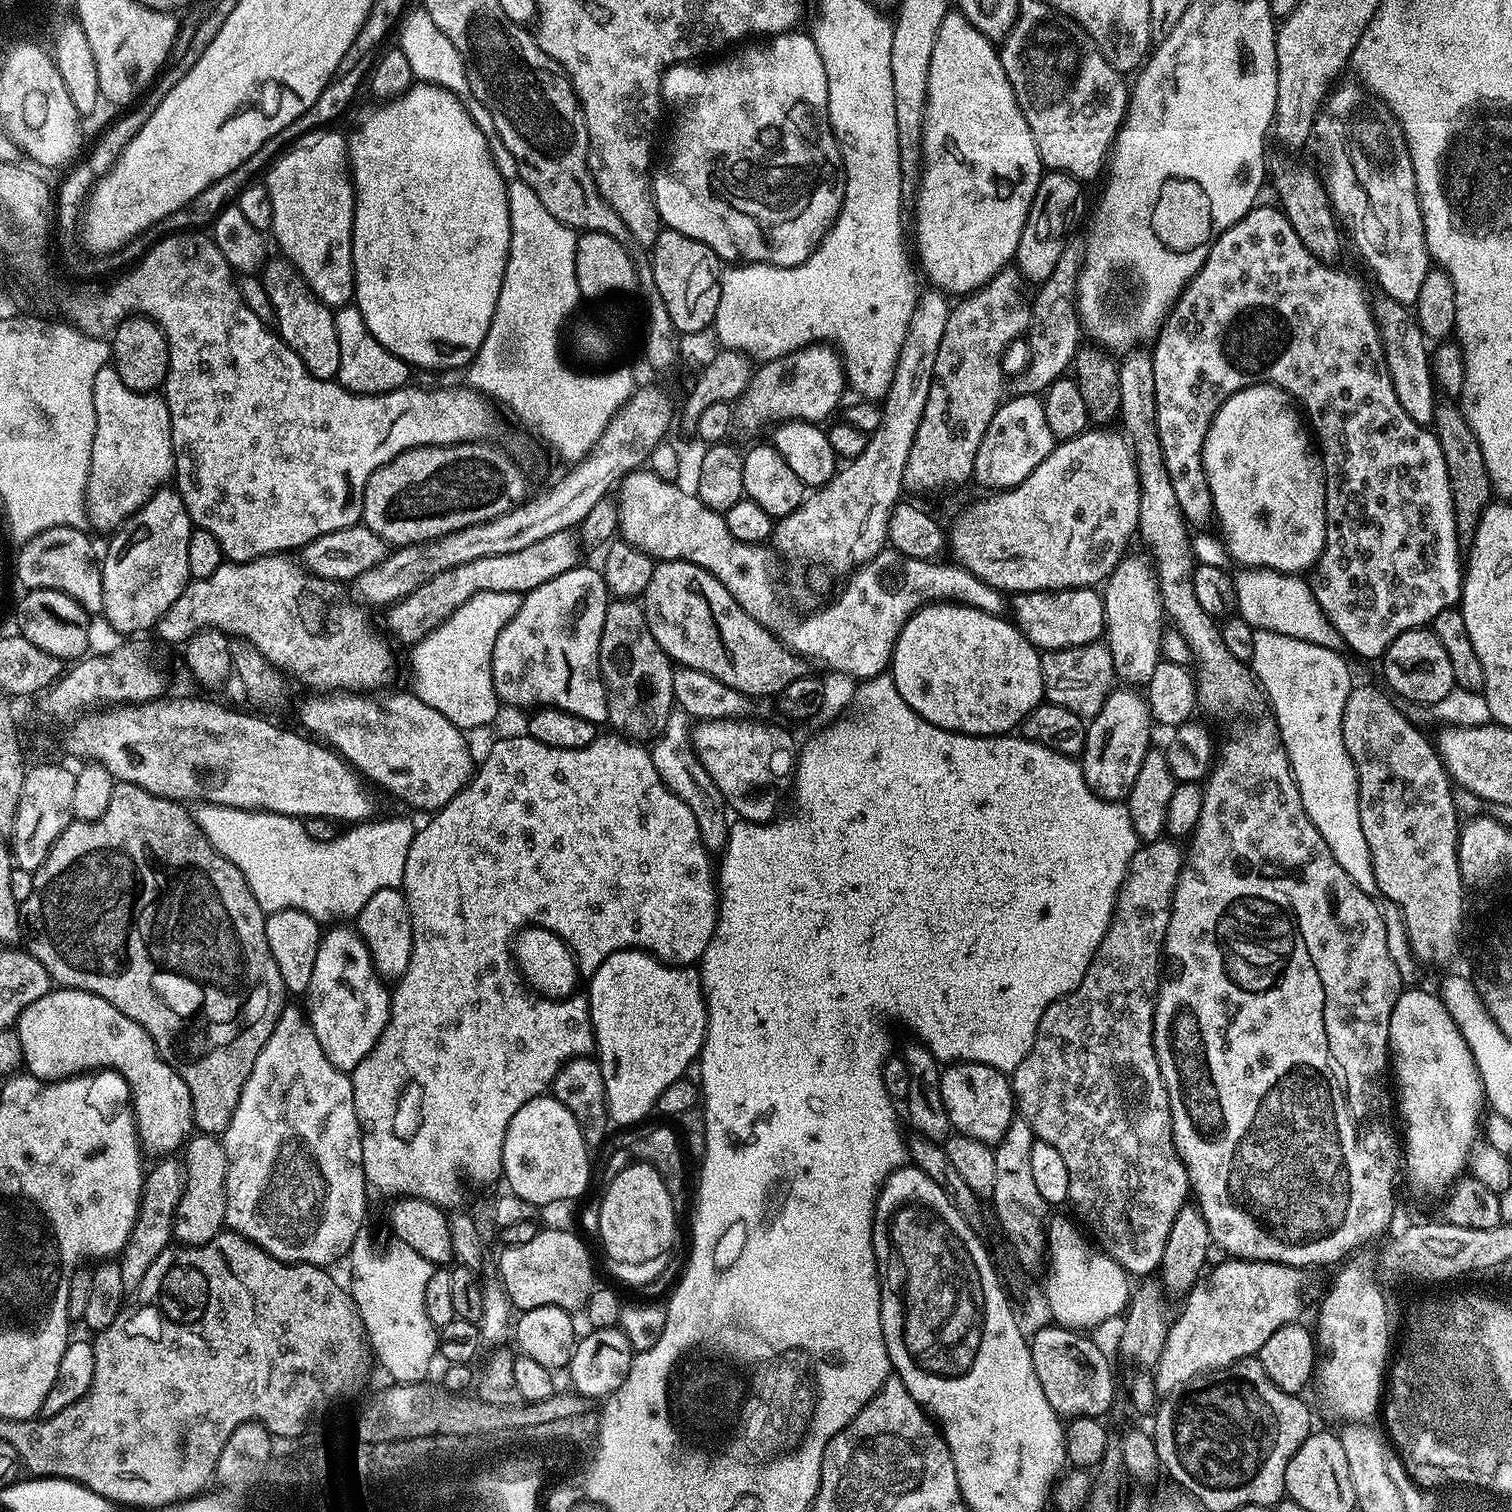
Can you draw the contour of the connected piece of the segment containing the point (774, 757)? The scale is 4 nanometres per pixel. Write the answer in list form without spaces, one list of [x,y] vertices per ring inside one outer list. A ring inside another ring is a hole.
[[[744,719],[699,721],[692,728],[692,749],[714,786],[723,794],[725,805],[735,815],[737,812],[741,821],[767,824],[781,811],[780,799],[787,788],[789,791],[798,759],[798,744],[784,728]]]

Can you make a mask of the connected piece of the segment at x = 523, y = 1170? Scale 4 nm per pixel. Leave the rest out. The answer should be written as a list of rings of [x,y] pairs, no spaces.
[[[550,1094],[535,1096],[522,1106],[522,1110],[518,1110],[518,1114],[514,1114],[514,1118],[510,1118],[510,1126],[506,1130],[502,1146],[502,1176],[505,1181],[508,1179],[507,1191],[537,1206],[561,1198],[579,1201],[588,1188],[588,1155],[589,1146],[582,1138],[582,1130],[578,1130],[578,1122],[574,1122],[574,1114],[570,1114],[570,1110]]]

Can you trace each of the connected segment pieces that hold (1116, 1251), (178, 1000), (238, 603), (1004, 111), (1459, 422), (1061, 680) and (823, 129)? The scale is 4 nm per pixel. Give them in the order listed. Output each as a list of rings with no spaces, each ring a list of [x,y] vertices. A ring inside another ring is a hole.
[[[1161,838],[1155,840],[1153,844],[1137,847],[1134,858],[1128,864],[1126,878],[1120,884],[1120,893],[1116,895],[1116,906],[1112,909],[1110,926],[1082,982],[1073,992],[1066,994],[1060,1000],[1055,1000],[1044,1011],[1030,1054],[1026,1054],[1026,1058],[1022,1058],[1022,1062],[1018,1062],[1018,1066],[1010,1074],[1012,1094],[1016,1097],[1019,1115],[1032,1128],[1032,1133],[1036,1135],[1037,1140],[1054,1146],[1054,1150],[1062,1154],[1066,1170],[1070,1174],[1070,1194],[1067,1203],[1072,1204],[1073,1210],[1080,1215],[1079,1223],[1089,1233],[1092,1231],[1096,1235],[1095,1243],[1115,1258],[1124,1267],[1124,1271],[1133,1277],[1148,1276],[1151,1272],[1153,1275],[1159,1269],[1162,1262],[1162,1250],[1166,1250],[1166,1238],[1170,1238],[1170,1226],[1174,1226],[1174,1218],[1178,1218],[1178,1210],[1185,1207],[1187,1200],[1184,1199],[1189,1199],[1190,1196],[1188,1171],[1176,1153],[1176,1140],[1172,1136],[1172,1107],[1162,1078],[1162,1070],[1158,1066],[1156,1047],[1152,1041],[1152,1019],[1156,1013],[1156,994],[1160,990],[1162,979],[1162,945],[1168,929],[1168,914],[1172,910],[1172,895],[1182,867],[1182,848],[1180,852],[1176,844],[1179,843],[1168,838]]]
[[[113,783],[106,814],[97,820],[73,819],[52,845],[50,854],[46,854],[46,862],[32,873],[33,892],[19,903],[20,926],[26,950],[35,960],[42,962],[42,966],[46,966],[48,975],[59,987],[98,994],[98,998],[106,998],[114,1010],[122,1010],[126,1018],[138,1022],[148,1031],[160,1057],[180,1075],[190,1092],[195,1131],[220,1138],[226,1126],[230,1126],[230,1118],[234,1118],[242,1086],[246,1086],[246,1078],[250,1078],[250,1070],[254,1070],[254,1062],[258,1054],[262,1054],[262,1046],[266,1046],[270,1034],[274,1034],[278,1018],[284,1013],[286,989],[282,974],[278,974],[278,962],[274,962],[274,954],[270,954],[270,942],[266,942],[266,914],[262,906],[258,906],[242,870],[214,850],[197,817],[193,813],[191,816],[184,808],[187,807],[183,803],[156,796],[137,784]]]
[[[277,554],[274,556],[260,556],[256,560],[247,560],[245,564],[235,562],[225,562],[220,565],[218,570],[214,570],[214,574],[210,574],[210,578],[202,578],[201,580],[192,580],[182,590],[182,594],[178,594],[178,598],[174,598],[174,606],[170,606],[170,610],[166,610],[166,614],[162,614],[158,625],[158,631],[162,639],[170,644],[183,645],[196,632],[203,632],[206,628],[216,628],[219,632],[224,633],[229,638],[243,640],[245,644],[254,646],[258,650],[258,654],[262,654],[262,658],[266,658],[275,668],[280,669],[285,677],[297,680],[300,684],[305,684],[308,688],[316,688],[320,694],[372,694],[377,690],[375,688],[384,688],[396,676],[396,656],[392,653],[390,645],[384,641],[384,636],[378,629],[372,625],[372,620],[368,617],[369,609],[363,603],[354,601],[348,597],[348,592],[343,583],[334,580],[324,580],[320,576],[308,570],[308,568],[295,564],[294,561],[288,560],[287,555]]]
[[[952,10],[949,11],[948,17],[942,22],[942,26],[938,30],[938,38],[934,42],[934,54],[930,54],[930,78],[928,79],[928,105],[924,108],[924,146],[922,149],[922,169],[924,168],[924,173],[920,176],[920,193],[916,196],[916,252],[920,255],[920,264],[924,267],[924,272],[928,275],[928,280],[933,289],[939,290],[945,294],[951,294],[951,292],[960,292],[959,294],[971,294],[976,291],[976,289],[981,288],[983,284],[990,283],[996,275],[998,275],[1002,269],[1009,267],[1013,263],[1016,251],[1018,250],[1018,238],[1022,238],[1022,230],[1024,229],[1024,223],[1028,217],[1028,211],[1032,205],[1032,199],[1034,194],[1038,190],[1040,185],[1040,178],[1042,175],[1042,165],[1040,162],[1040,155],[1038,154],[1038,146],[1034,142],[1034,134],[1030,130],[1030,126],[1026,122],[1026,118],[1022,114],[1022,110],[1018,106],[1016,101],[1016,95],[1014,90],[1010,86],[1010,82],[1006,78],[1004,73],[1004,67],[1000,61],[999,51],[994,47],[993,41],[987,40],[984,35],[977,30],[973,24],[967,20],[966,17],[961,16],[959,11]]]
[[[1437,403],[1431,427],[1442,446],[1442,458],[1446,458],[1446,474],[1450,478],[1450,490],[1454,498],[1456,539],[1461,545],[1468,546],[1476,536],[1482,514],[1494,500],[1492,479],[1482,458],[1482,446],[1478,446],[1478,438],[1474,438],[1474,430],[1470,430],[1463,412],[1455,403]]]
[[[1107,643],[1083,644],[1077,648],[1053,648],[1040,652],[1047,703],[1066,706],[1074,714],[1091,718],[1102,710],[1106,698],[1114,691],[1112,680],[1117,679],[1112,654]]]
[[[793,30],[780,35],[768,44],[765,48],[744,48],[741,52],[733,54],[729,60],[720,60],[717,64],[712,64],[709,68],[695,68],[695,63],[688,62],[683,64],[673,64],[667,69],[663,79],[663,103],[674,107],[680,111],[680,117],[676,120],[676,137],[672,140],[672,157],[664,164],[664,169],[660,173],[658,171],[651,177],[652,193],[655,196],[657,212],[660,215],[660,222],[664,228],[672,228],[676,232],[686,234],[690,238],[694,238],[698,242],[702,242],[706,246],[710,246],[714,250],[714,254],[719,256],[724,262],[747,262],[749,264],[773,264],[775,268],[793,268],[802,262],[806,262],[810,258],[810,254],[815,252],[816,248],[822,241],[826,233],[832,229],[835,224],[840,207],[844,201],[844,163],[842,162],[842,154],[840,153],[840,144],[836,140],[836,135],[832,132],[832,127],[828,121],[828,83],[826,82],[826,70],[822,66],[822,58],[818,54],[818,46],[812,41],[811,35],[800,33],[800,30]]]

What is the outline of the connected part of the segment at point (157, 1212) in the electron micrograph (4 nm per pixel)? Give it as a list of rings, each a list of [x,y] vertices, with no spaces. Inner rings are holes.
[[[164,1158],[153,1164],[156,1165],[147,1169],[144,1185],[140,1187],[140,1209],[136,1214],[136,1221],[124,1244],[124,1251],[118,1256],[122,1282],[128,1290],[134,1290],[140,1285],[146,1270],[150,1270],[150,1262],[154,1262],[154,1258],[158,1258],[158,1254],[162,1254],[165,1248],[169,1247],[173,1239],[172,1219],[184,1189],[184,1174],[177,1161],[175,1164],[172,1158]]]

